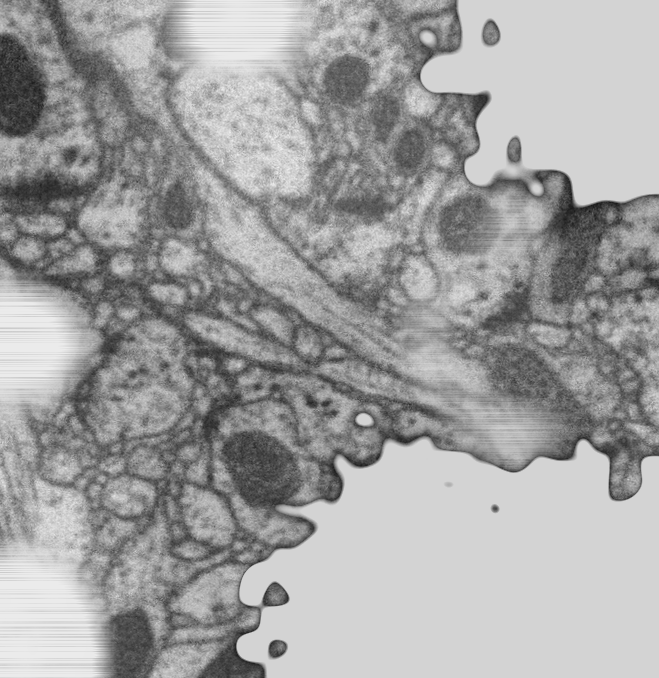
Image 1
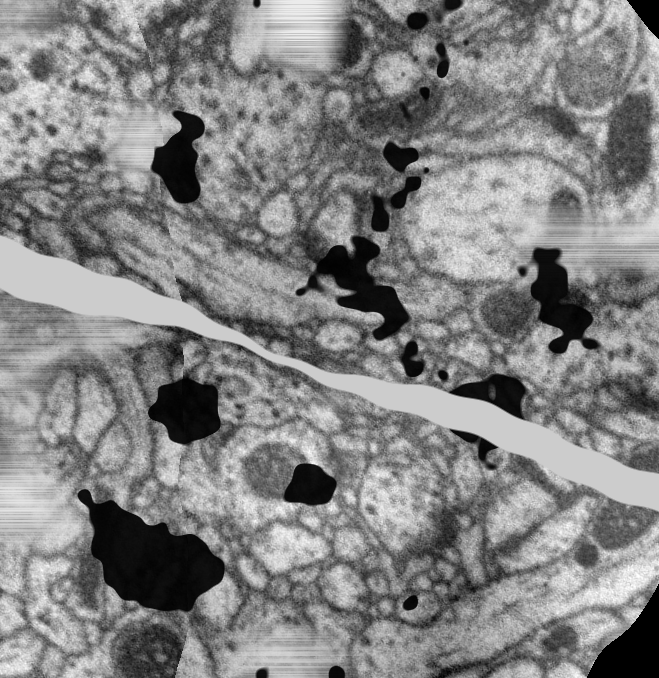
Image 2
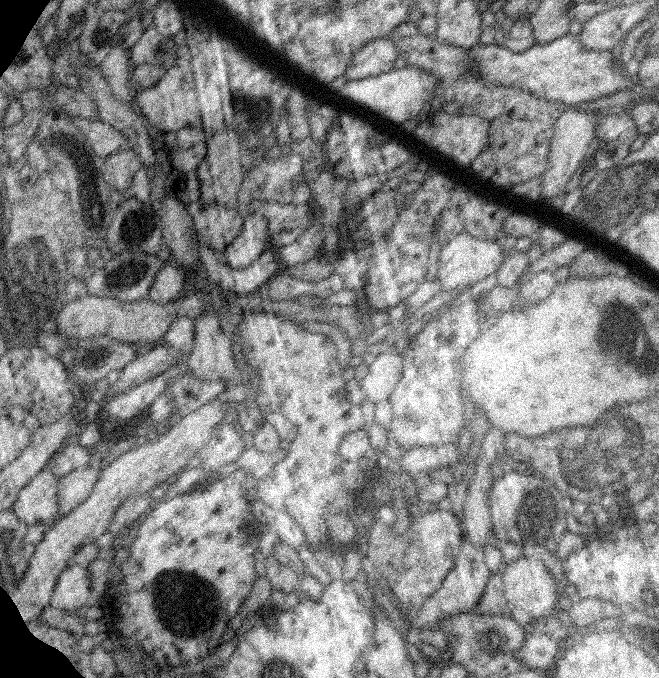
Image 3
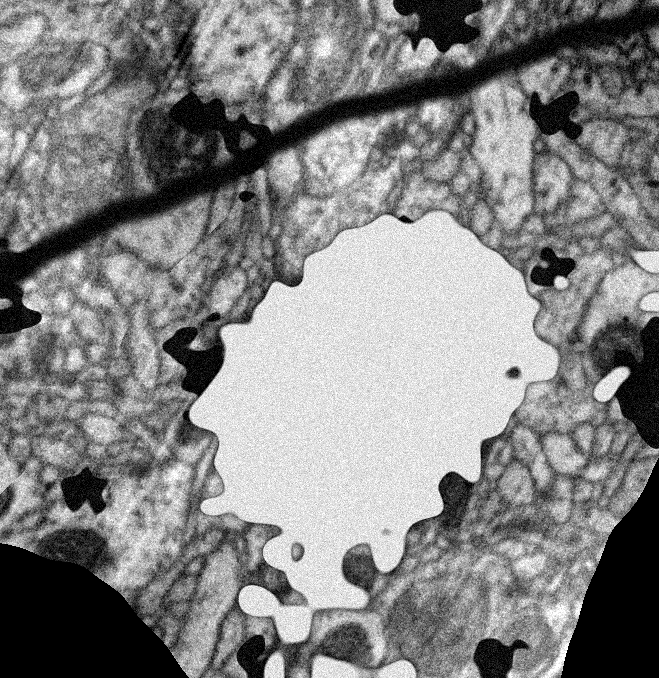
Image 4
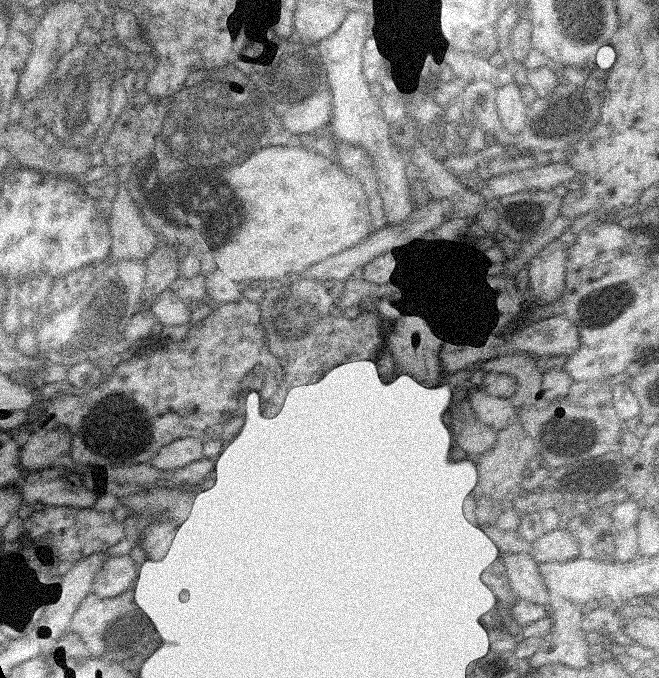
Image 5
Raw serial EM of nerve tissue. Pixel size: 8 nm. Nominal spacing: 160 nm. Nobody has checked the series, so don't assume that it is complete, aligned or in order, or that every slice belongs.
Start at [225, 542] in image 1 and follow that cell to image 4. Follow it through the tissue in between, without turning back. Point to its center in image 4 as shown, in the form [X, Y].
[506, 119]

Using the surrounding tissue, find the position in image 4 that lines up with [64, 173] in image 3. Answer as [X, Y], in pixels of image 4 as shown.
[529, 540]

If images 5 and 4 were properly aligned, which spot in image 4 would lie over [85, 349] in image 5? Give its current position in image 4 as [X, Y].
[339, 69]

